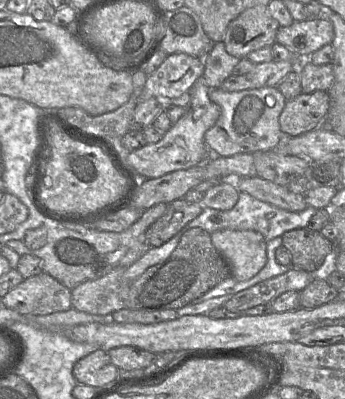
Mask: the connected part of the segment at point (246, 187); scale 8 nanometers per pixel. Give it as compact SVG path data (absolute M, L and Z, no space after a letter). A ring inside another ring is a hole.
M258 176L242 177L236 181L236 186L240 192L290 212L301 212L308 207L303 195Z

